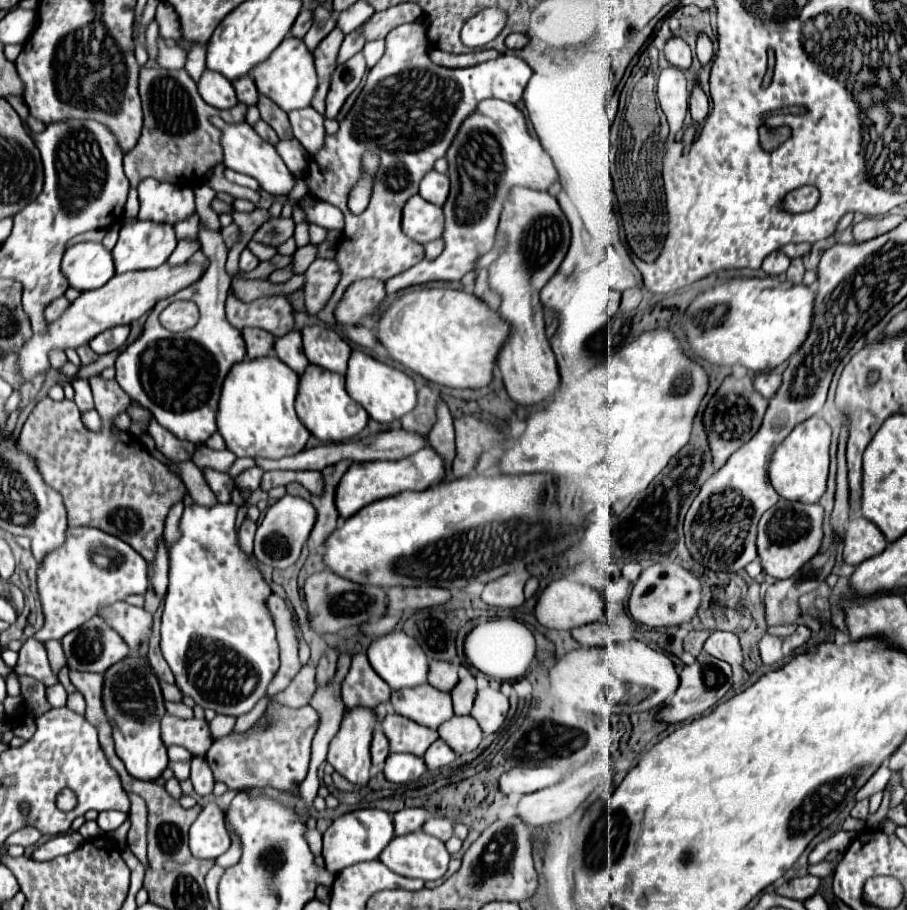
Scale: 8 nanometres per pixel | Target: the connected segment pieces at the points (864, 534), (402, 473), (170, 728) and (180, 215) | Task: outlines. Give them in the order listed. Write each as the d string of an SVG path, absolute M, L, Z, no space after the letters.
M866 518L850 520L850 526L844 536L844 562L850 566L858 566L860 562L880 554L886 548L886 538L882 538L882 530L874 526L874 522Z
M422 448L412 456L400 458L400 460L386 460L386 462L358 462L348 468L348 472L342 476L338 490L336 490L336 508L342 518L350 518L360 508L364 508L370 502L376 502L380 498L388 498L392 494L404 492L404 490L426 490L432 486L432 482L440 482L444 476L444 464L442 458L430 448Z
M166 712L160 724L160 730L162 730L162 742L166 746L172 746L172 744L184 746L194 756L206 756L206 750L212 746L208 722L196 716L184 720Z
M154 178L142 180L138 188L140 188L138 220L150 220L174 226L176 222L186 220L196 212L192 188L158 182Z

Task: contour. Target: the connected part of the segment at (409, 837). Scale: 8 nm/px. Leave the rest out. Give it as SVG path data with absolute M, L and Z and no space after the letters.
M416 830L396 836L394 842L382 850L380 860L400 876L438 880L448 870L450 854L438 838L426 834L424 830Z

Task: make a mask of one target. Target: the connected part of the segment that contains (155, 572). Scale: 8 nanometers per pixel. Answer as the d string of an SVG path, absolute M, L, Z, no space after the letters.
M164 538L158 540L158 552L154 554L154 562L150 562L148 566L148 578L154 594L158 598L164 598L168 588L168 550Z

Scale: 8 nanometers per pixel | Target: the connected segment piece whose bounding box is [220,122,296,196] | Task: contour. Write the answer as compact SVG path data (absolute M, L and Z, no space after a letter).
M240 122L240 124L222 124L222 138L220 138L220 144L222 144L222 150L224 150L224 160L222 164L226 168L232 168L240 174L248 174L252 178L256 178L262 186L262 190L270 192L272 196L276 196L276 186L296 186L296 178L292 176L292 172L286 168L286 164L282 162L282 158L278 156L276 148L268 142L264 142L256 132L254 128L248 124L248 122Z

